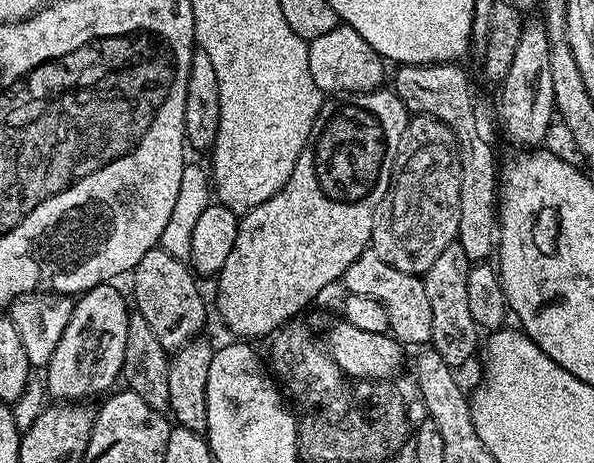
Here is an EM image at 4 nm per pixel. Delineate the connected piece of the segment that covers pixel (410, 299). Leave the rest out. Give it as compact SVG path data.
M368 248L347 268L341 280L349 294L372 296L382 303L388 329L404 347L421 348L431 342L432 307L424 279L420 275L388 266L372 248Z

